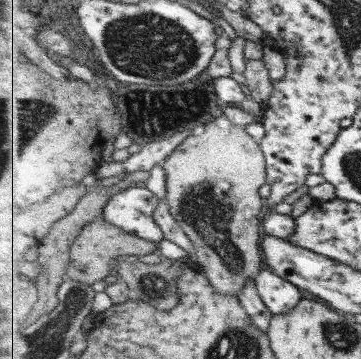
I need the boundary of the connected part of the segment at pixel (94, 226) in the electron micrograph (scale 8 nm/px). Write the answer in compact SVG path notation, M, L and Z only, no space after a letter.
M98 217L96 220L87 223L70 246L71 260L68 271L66 271L66 278L79 281L79 283L85 284L86 287L106 279L110 268L116 266L116 257L134 255L141 259L141 256L155 253L158 249L158 243L124 231L121 227L115 226L104 219L104 217Z

